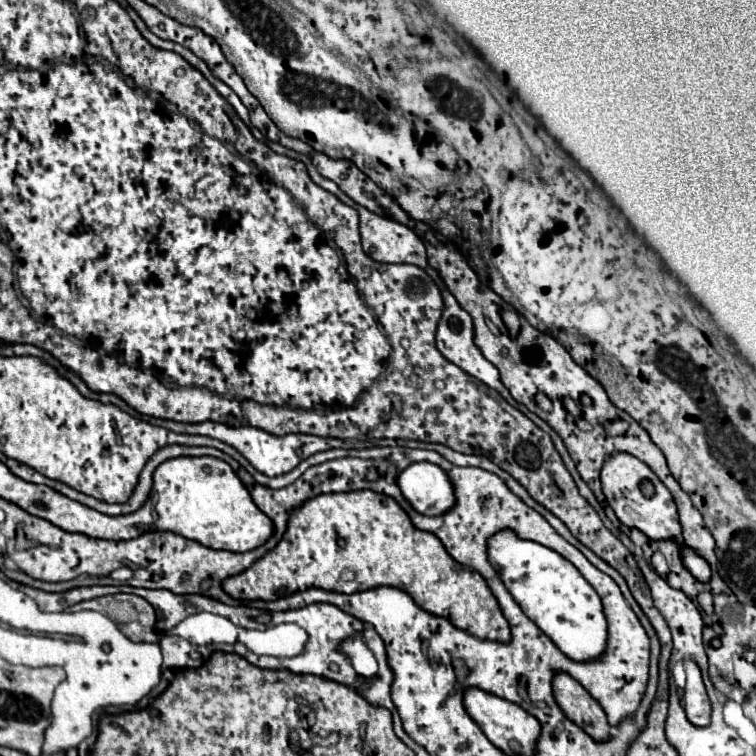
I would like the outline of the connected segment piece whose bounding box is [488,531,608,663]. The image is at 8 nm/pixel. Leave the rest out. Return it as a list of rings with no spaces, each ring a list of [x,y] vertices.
[[[500,531],[488,539],[488,559],[498,569],[502,583],[522,611],[568,659],[588,663],[604,655],[608,623],[602,601],[570,561],[544,545],[518,539],[512,531]]]

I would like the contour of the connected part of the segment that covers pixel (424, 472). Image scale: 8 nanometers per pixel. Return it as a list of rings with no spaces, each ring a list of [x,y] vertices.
[[[412,463],[400,473],[398,485],[410,505],[422,515],[436,517],[454,507],[454,485],[438,465]]]

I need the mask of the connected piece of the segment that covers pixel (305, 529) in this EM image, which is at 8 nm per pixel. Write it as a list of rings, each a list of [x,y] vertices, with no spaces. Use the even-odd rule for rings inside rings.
[[[372,489],[308,499],[290,513],[284,539],[250,569],[228,577],[224,591],[234,599],[276,601],[310,587],[356,593],[380,585],[406,591],[422,609],[446,617],[454,627],[478,639],[498,643],[512,639],[510,623],[484,577],[454,561],[436,535],[416,529],[392,497]]]

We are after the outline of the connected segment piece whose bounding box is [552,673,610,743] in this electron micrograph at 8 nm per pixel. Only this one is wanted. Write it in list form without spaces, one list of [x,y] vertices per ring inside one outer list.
[[[556,673],[552,685],[556,703],[566,713],[566,717],[570,717],[570,721],[574,721],[598,743],[610,739],[610,723],[604,709],[576,679],[566,673]]]

